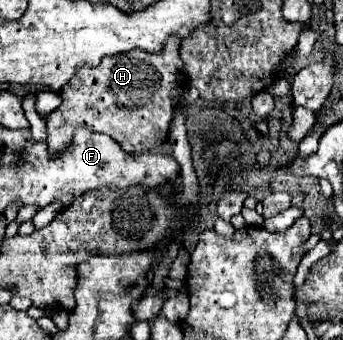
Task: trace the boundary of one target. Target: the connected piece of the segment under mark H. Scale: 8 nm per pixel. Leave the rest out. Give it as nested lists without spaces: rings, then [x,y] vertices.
[[[173,36],[161,54],[147,54],[143,50],[131,50],[117,56],[105,56],[95,68],[79,68],[77,74],[59,90],[63,98],[61,106],[49,114],[47,122],[47,144],[51,154],[57,154],[73,140],[77,126],[87,126],[93,132],[109,134],[115,142],[121,144],[125,152],[149,152],[161,146],[167,140],[169,122],[173,118],[173,104],[169,92],[173,86],[183,84],[183,62],[179,58],[179,40]]]

